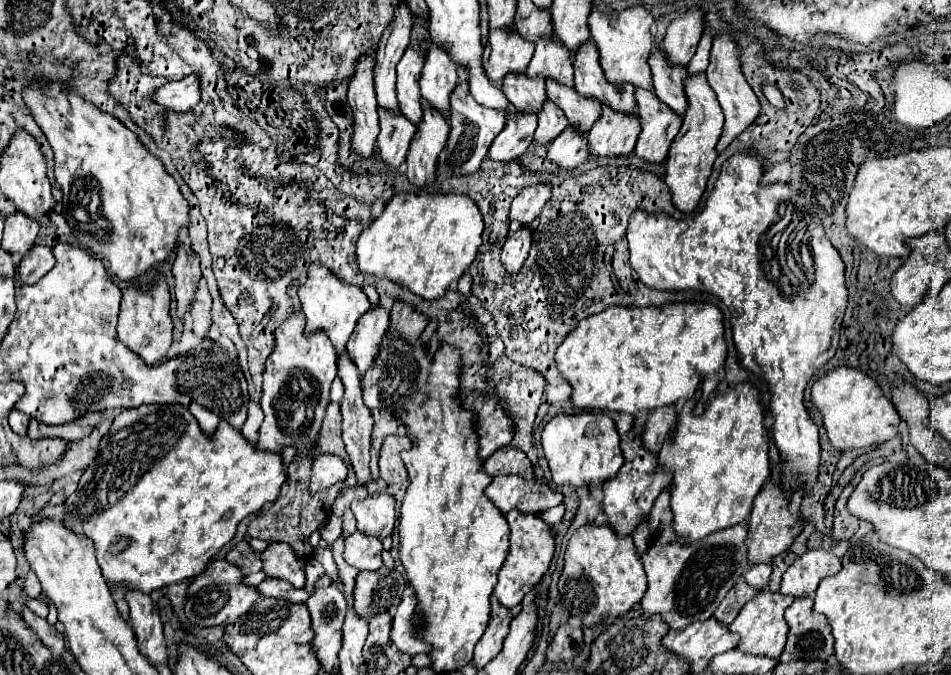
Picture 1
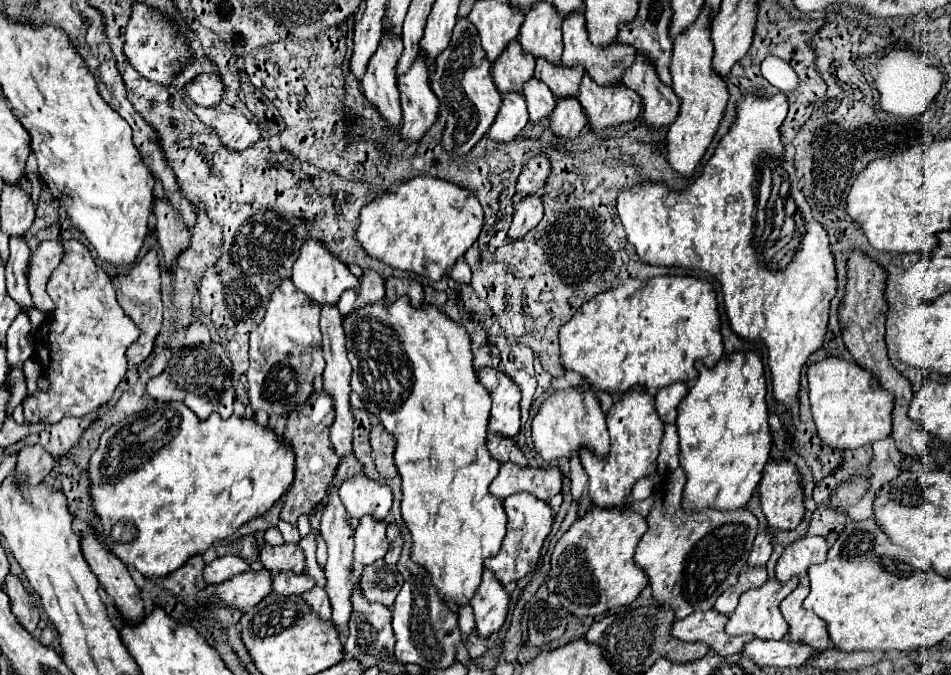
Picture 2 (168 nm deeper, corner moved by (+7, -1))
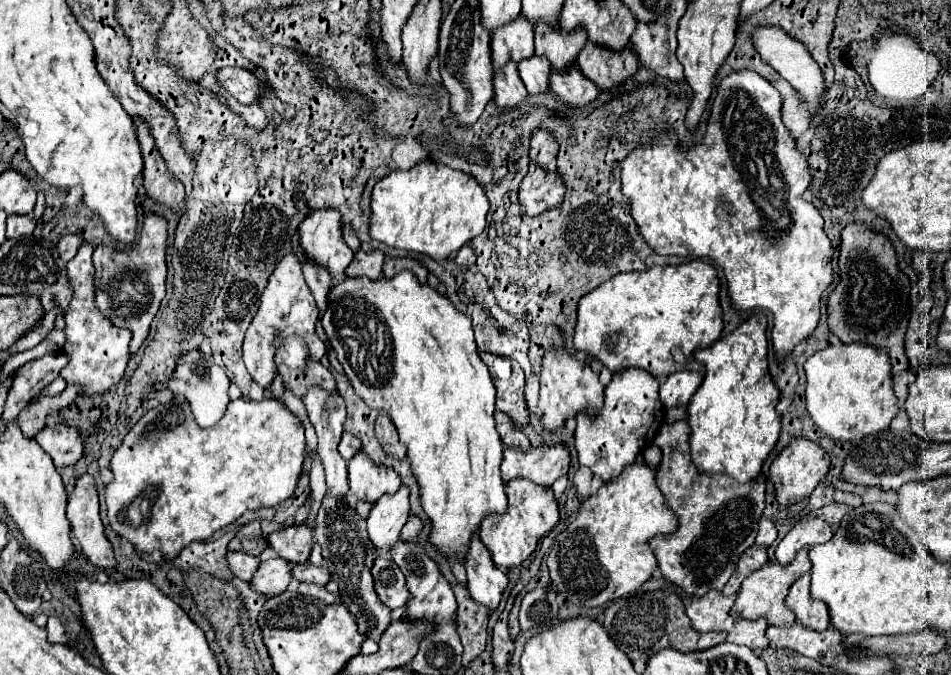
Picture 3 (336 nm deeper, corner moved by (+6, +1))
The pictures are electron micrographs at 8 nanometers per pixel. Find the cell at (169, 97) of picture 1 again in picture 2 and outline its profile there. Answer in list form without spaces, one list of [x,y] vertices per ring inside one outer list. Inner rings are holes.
[[[199,74],[185,88],[191,100],[201,106],[217,106],[223,100],[223,80],[219,74]]]

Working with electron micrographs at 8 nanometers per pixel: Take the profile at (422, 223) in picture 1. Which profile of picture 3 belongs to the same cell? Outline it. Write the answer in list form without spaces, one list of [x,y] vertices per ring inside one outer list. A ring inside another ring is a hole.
[[[426,160],[410,170],[394,170],[382,178],[372,190],[370,208],[370,236],[374,240],[446,262],[464,244],[484,232],[490,204],[484,188],[470,174]]]

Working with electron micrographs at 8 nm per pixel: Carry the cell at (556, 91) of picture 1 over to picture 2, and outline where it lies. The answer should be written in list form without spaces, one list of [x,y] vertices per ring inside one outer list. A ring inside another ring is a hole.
[[[537,60],[535,66],[535,78],[543,80],[555,98],[565,98],[565,96],[577,96],[579,94],[579,84],[581,84],[583,68],[567,68],[563,64],[555,66],[549,60]]]

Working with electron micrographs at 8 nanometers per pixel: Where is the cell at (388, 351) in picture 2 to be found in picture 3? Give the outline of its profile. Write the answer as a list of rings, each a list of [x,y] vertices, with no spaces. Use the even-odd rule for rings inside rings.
[[[404,272],[404,274],[398,274],[396,278],[392,280],[386,280],[386,278],[380,278],[378,282],[372,282],[368,278],[346,278],[346,282],[340,282],[340,284],[334,284],[332,286],[332,298],[330,298],[330,304],[328,304],[328,310],[322,318],[322,326],[326,330],[326,336],[340,360],[340,364],[344,366],[344,372],[350,380],[350,384],[354,386],[356,394],[370,406],[370,408],[378,408],[378,410],[384,410],[398,434],[400,434],[400,442],[408,448],[408,460],[410,460],[410,468],[412,468],[412,474],[420,486],[420,502],[422,502],[422,508],[428,516],[428,520],[432,522],[432,530],[428,534],[428,540],[430,544],[434,546],[434,550],[440,554],[440,556],[446,556],[446,558],[452,558],[452,560],[458,560],[462,562],[462,566],[466,566],[466,554],[468,554],[468,548],[470,548],[470,540],[478,534],[480,530],[480,524],[484,518],[488,518],[490,514],[504,514],[506,510],[506,492],[504,492],[504,482],[500,478],[500,464],[502,464],[502,454],[504,454],[504,444],[500,442],[500,436],[496,434],[496,428],[494,428],[494,402],[496,402],[496,388],[494,388],[494,382],[492,382],[492,376],[488,374],[488,368],[484,366],[484,362],[480,360],[478,356],[478,350],[476,350],[476,340],[474,340],[474,332],[472,332],[472,320],[454,310],[454,306],[450,304],[450,300],[442,294],[438,294],[434,288],[426,286],[426,284],[418,284],[414,274],[412,272]]]

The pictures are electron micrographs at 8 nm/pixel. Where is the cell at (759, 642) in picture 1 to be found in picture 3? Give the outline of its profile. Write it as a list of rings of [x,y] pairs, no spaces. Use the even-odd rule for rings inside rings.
[[[800,550],[800,554],[796,554],[794,562],[790,562],[788,566],[780,566],[780,564],[766,564],[764,568],[752,572],[744,582],[742,588],[738,592],[736,604],[732,608],[732,616],[736,618],[766,618],[768,626],[778,626],[778,628],[790,628],[796,618],[794,614],[784,606],[784,598],[790,590],[790,586],[804,576],[806,572],[810,572],[810,558],[808,558],[808,550]]]

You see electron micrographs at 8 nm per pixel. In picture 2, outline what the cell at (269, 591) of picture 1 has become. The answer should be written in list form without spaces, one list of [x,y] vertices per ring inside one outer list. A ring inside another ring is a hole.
[[[281,570],[279,574],[273,576],[273,592],[275,594],[283,594],[283,596],[301,594],[313,586],[315,586],[315,582],[307,574],[295,574],[291,570]]]

